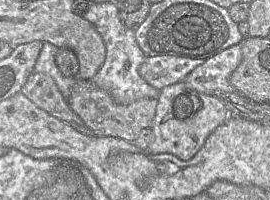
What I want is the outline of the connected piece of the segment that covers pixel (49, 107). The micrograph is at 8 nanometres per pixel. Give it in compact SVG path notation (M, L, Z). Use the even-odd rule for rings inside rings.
M33 72L23 85L20 93L37 107L70 125L83 135L94 135L92 130L69 107L55 81L47 74Z

